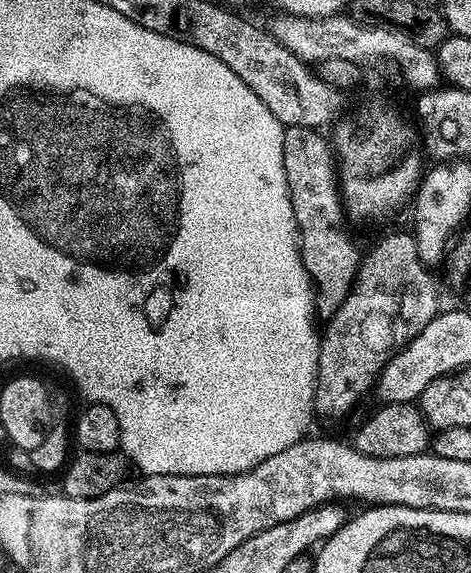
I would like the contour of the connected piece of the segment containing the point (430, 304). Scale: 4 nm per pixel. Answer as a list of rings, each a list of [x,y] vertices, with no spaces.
[[[394,231],[391,235],[386,235],[370,252],[361,256],[358,265],[358,275],[354,278],[354,284],[350,287],[349,293],[344,297],[344,301],[336,309],[336,313],[329,316],[325,320],[326,332],[323,330],[320,335],[320,342],[318,345],[318,381],[314,384],[314,413],[320,420],[322,419],[342,419],[362,398],[365,397],[369,391],[375,390],[378,376],[388,365],[388,361],[398,351],[402,351],[415,337],[424,329],[424,325],[428,325],[428,321],[432,321],[440,314],[440,306],[438,307],[438,287],[434,284],[434,279],[429,275],[427,268],[423,265],[418,257],[418,250],[416,249],[413,234],[402,231]]]

